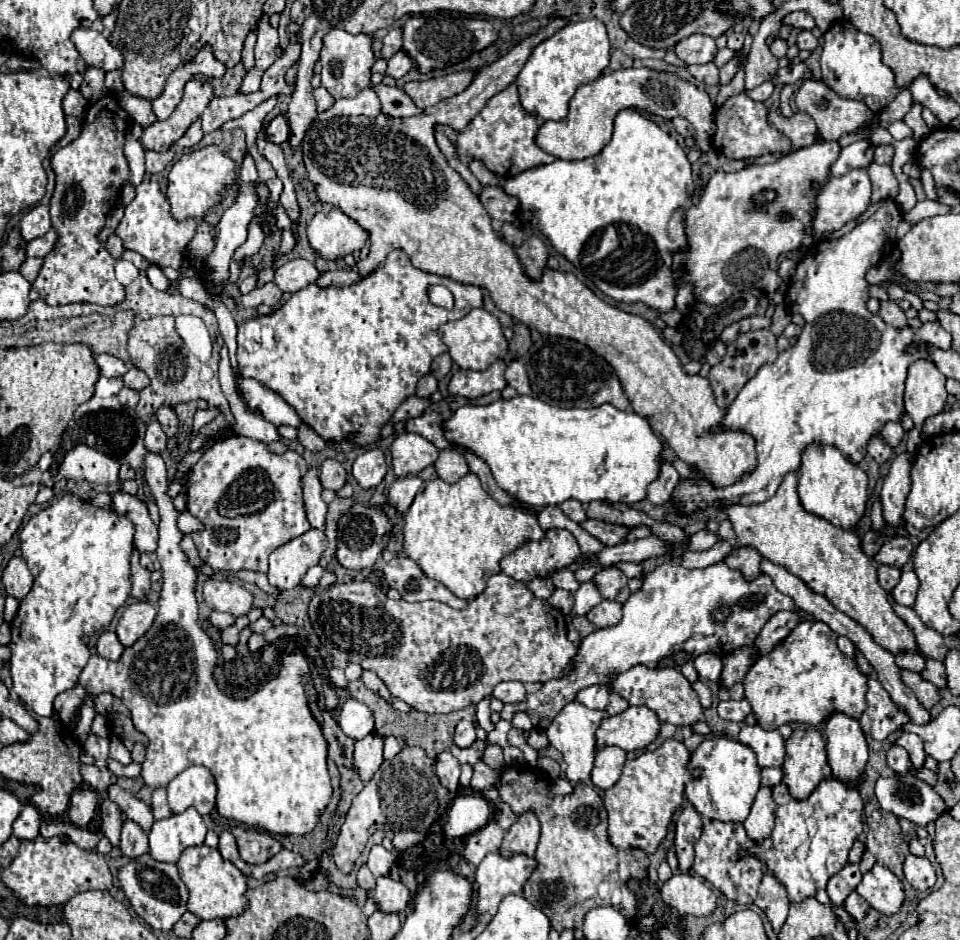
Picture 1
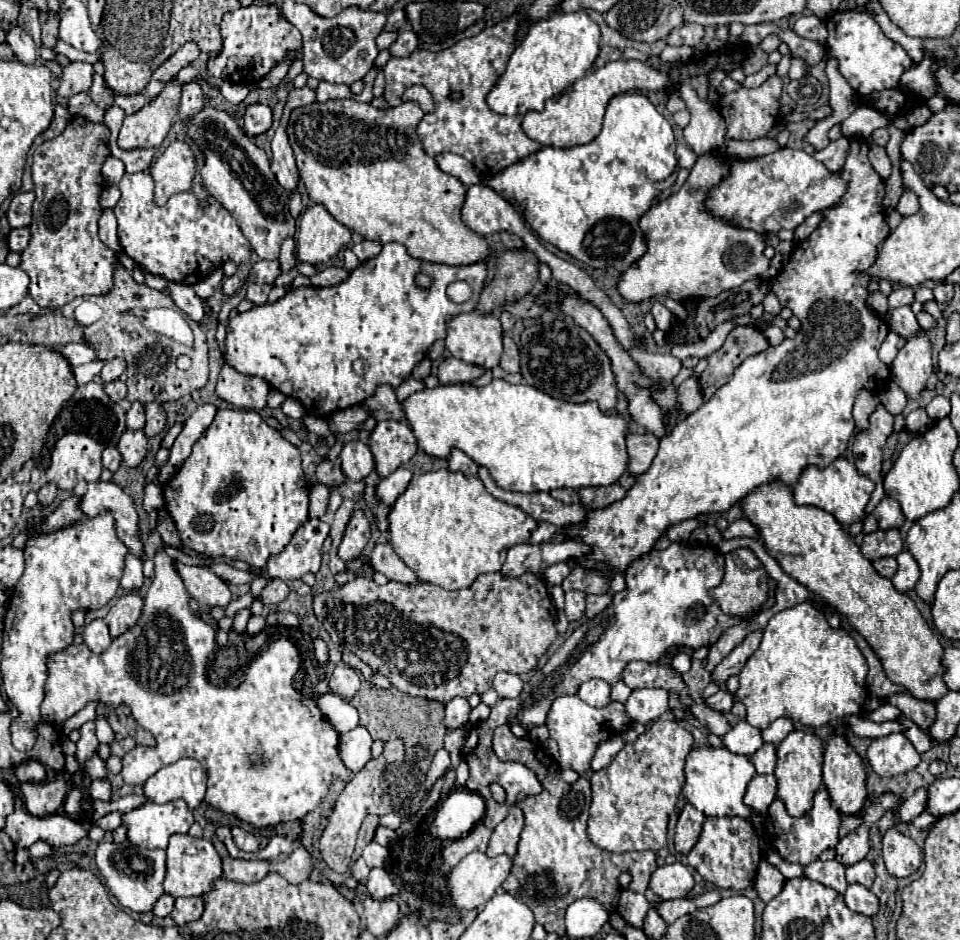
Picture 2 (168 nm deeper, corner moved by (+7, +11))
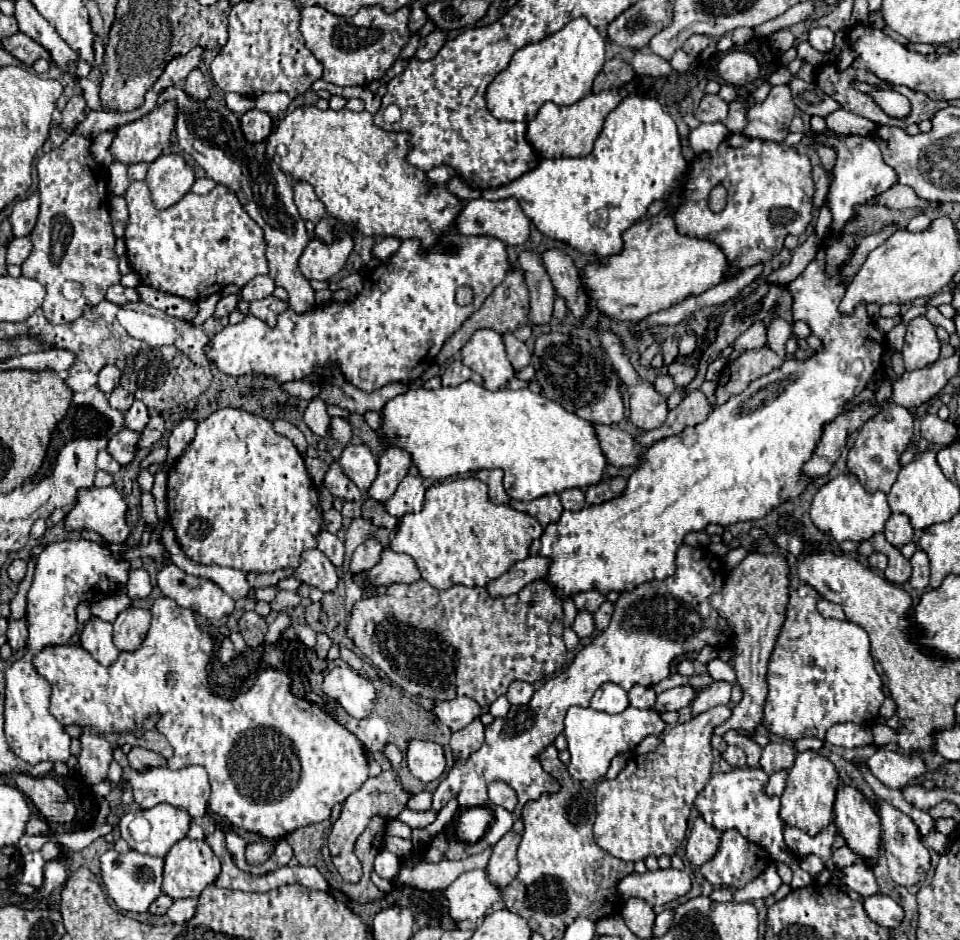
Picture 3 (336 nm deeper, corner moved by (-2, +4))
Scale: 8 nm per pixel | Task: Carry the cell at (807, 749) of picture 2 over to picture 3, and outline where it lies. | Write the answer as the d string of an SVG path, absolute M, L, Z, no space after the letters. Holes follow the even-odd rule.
M812 749L796 753L794 767L788 771L786 789L780 797L780 801L782 801L780 819L784 823L792 823L792 827L800 827L800 829L808 831L810 835L816 835L816 831L820 831L820 827L826 827L828 823L832 823L832 805L834 805L838 785L840 785L840 777L838 777L834 765L830 763L830 759L822 757L820 753L816 753Z

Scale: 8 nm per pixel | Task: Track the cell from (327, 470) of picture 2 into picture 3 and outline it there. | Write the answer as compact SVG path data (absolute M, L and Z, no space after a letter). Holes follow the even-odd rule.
M334 461L330 465L330 469L328 469L326 477L324 477L324 485L338 499L344 499L344 501L358 501L358 499L362 499L360 489L344 475L344 471L342 471L338 461Z

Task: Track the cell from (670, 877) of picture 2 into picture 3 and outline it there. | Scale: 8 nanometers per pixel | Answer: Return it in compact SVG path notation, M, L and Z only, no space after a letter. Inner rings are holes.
M670 867L670 869L646 871L642 875L630 873L618 883L616 889L622 899L638 897L650 905L666 905L686 895L692 889L692 881L686 871Z

